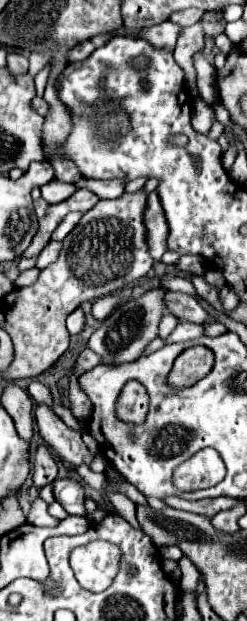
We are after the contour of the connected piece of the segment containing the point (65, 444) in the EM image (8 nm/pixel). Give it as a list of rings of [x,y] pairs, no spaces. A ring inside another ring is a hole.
[[[38,405],[34,415],[36,415],[40,437],[44,439],[44,443],[50,445],[50,449],[62,461],[68,461],[74,467],[80,467],[82,463],[90,465],[92,459],[98,455],[98,453],[90,453],[82,441],[80,431],[70,429],[48,405]]]

